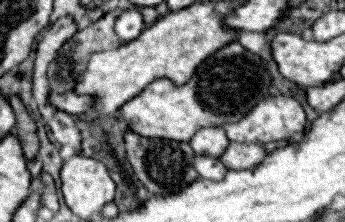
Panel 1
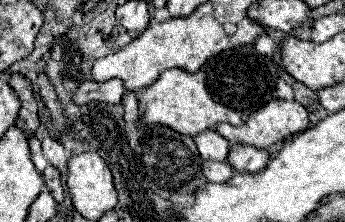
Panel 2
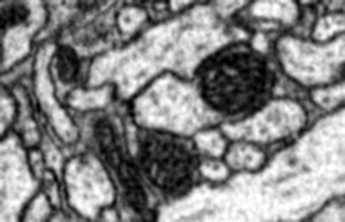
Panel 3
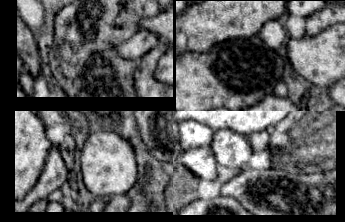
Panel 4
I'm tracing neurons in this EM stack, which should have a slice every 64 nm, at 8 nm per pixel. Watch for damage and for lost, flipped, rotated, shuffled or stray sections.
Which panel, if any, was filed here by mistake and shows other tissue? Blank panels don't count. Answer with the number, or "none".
none

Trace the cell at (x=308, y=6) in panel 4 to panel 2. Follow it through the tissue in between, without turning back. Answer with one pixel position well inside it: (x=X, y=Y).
(x=288, y=14)

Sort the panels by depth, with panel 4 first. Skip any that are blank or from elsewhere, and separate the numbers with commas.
4, 2, 3, 1

